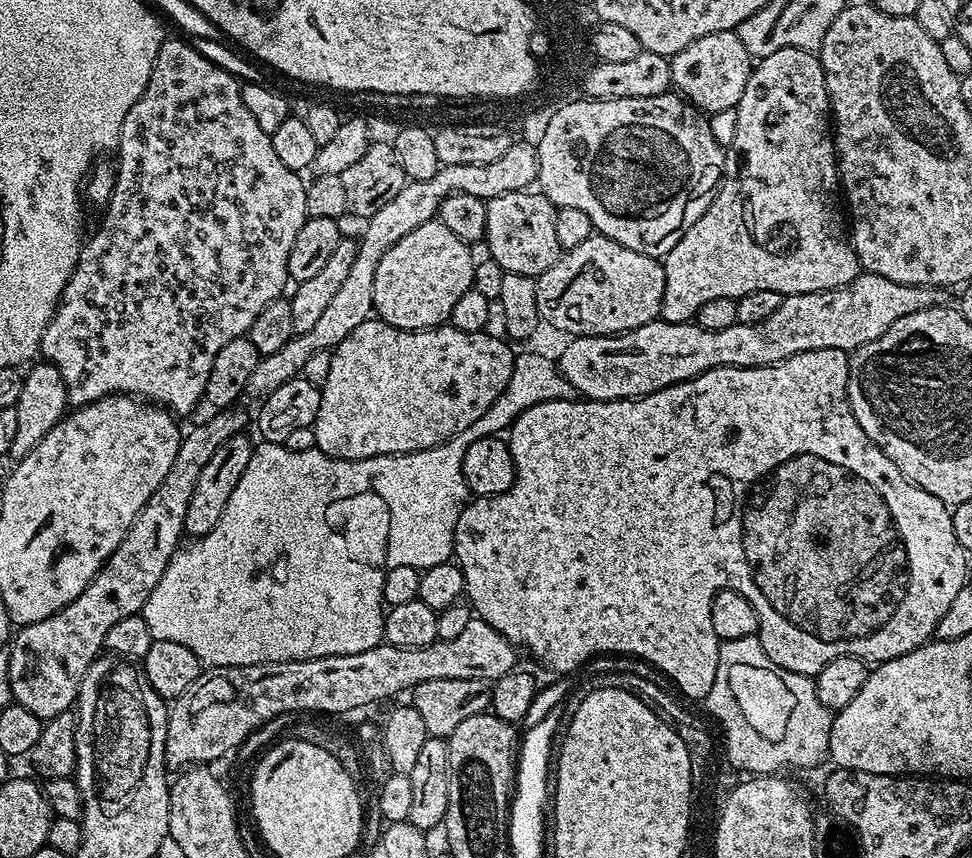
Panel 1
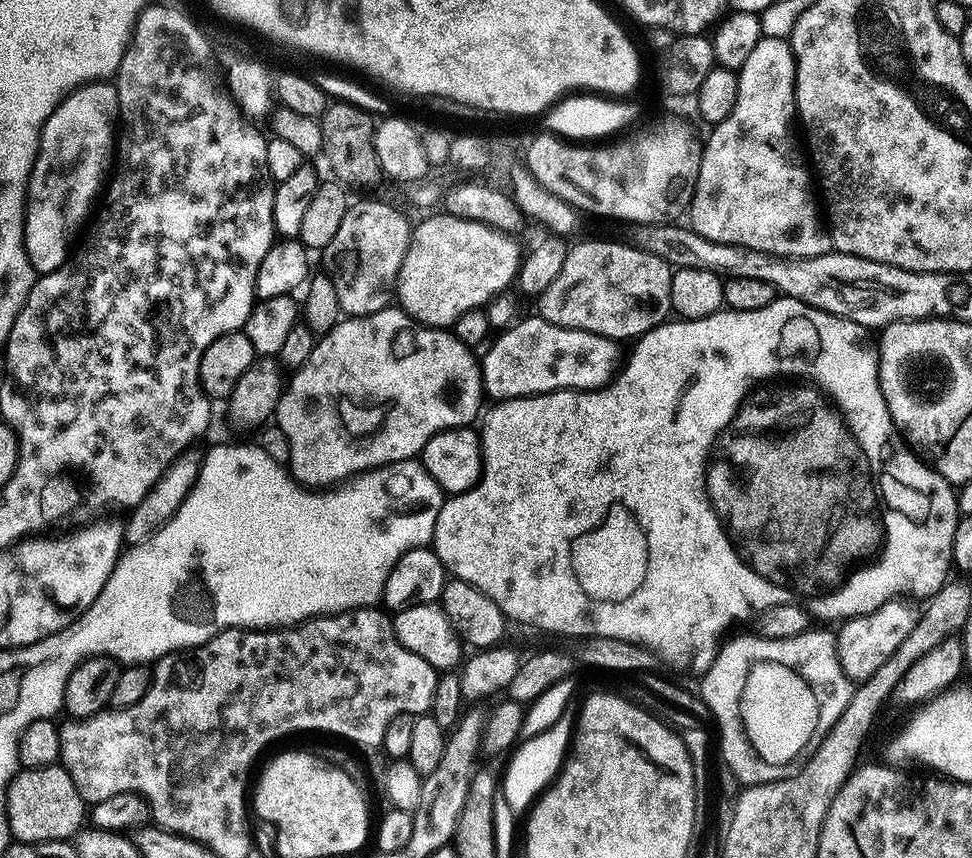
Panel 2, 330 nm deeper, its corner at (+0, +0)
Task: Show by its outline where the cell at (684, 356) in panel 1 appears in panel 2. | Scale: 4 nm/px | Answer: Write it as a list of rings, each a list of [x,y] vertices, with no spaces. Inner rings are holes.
[[[538,314],[517,319],[510,328],[499,333],[496,341],[493,339],[487,345],[488,353],[480,364],[480,379],[483,391],[492,402],[502,400],[518,400],[521,396],[541,396],[544,392],[559,392],[561,390],[588,390],[593,386],[605,383],[604,356],[592,344],[584,344],[585,337],[569,328],[560,329],[549,320],[544,320]]]

